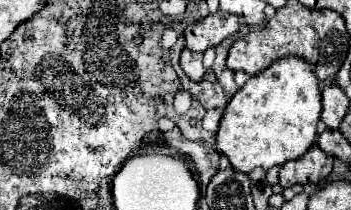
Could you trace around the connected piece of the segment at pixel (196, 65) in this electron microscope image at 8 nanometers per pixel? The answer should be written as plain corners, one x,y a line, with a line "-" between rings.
187,48
181,52
181,68
183,72
193,80
193,82
201,82
205,68
203,68
203,54
199,52
189,52

